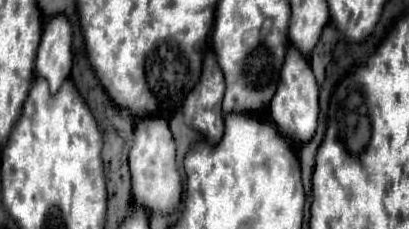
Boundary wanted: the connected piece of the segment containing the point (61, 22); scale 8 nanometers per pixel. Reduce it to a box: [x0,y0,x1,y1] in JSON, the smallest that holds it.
[37,16,71,94]

